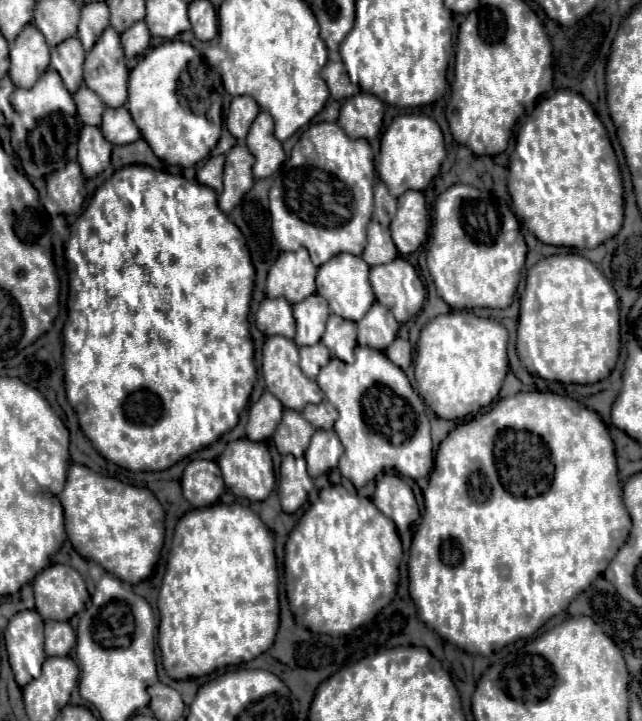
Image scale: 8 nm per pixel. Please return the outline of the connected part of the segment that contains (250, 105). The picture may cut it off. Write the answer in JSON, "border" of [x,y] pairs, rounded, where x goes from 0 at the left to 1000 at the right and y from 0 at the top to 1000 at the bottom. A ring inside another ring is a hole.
{"border":[[[377,132],[377,135],[364,135],[361,146],[358,146],[358,160],[352,165],[352,173],[358,179],[358,184],[368,193],[380,193],[393,168],[399,165],[399,160],[405,157],[402,143],[389,135],[389,132]]]}

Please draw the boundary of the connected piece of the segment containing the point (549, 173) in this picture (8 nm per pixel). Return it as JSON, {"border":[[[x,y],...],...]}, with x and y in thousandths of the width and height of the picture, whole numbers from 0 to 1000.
{"border":[[[872,123],[836,141],[807,182],[791,265],[807,307],[844,337],[925,345],[963,323],[972,304],[969,243],[941,173],[907,132]]]}

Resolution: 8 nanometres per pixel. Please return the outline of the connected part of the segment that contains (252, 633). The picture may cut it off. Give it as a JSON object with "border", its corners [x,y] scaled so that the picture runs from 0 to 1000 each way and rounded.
{"border":[[[330,700],[287,714],[271,736],[268,764],[246,828],[249,872],[246,897],[252,922],[268,942],[296,942],[330,933],[336,925],[386,920],[417,903],[433,875],[433,792],[427,770],[427,742],[393,706],[361,700]]]}

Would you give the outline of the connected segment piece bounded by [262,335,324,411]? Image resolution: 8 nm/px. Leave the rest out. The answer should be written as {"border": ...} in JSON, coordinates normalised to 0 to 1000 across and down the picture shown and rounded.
{"border":[[[427,465],[427,467],[414,470],[414,476],[411,476],[411,492],[408,492],[408,517],[411,517],[414,540],[421,545],[427,545],[427,551],[433,551],[445,567],[470,570],[480,559],[495,559],[495,556],[505,553],[498,537],[492,534],[492,528],[480,526],[470,517],[470,512],[464,506],[464,481],[449,467]]]}

